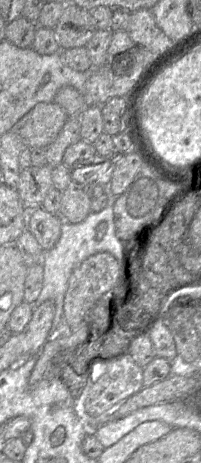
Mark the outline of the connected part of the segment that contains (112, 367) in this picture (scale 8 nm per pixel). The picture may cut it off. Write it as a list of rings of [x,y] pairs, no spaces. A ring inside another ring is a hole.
[[[124,351],[113,358],[94,358],[89,362],[86,370],[88,372],[86,385],[75,401],[79,402],[91,416],[97,417],[115,409],[144,387],[143,368],[138,366]]]

